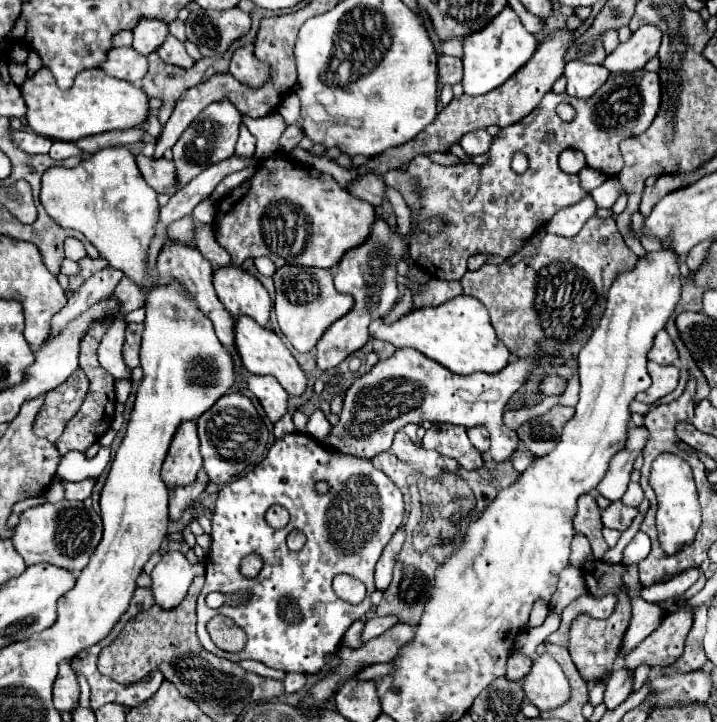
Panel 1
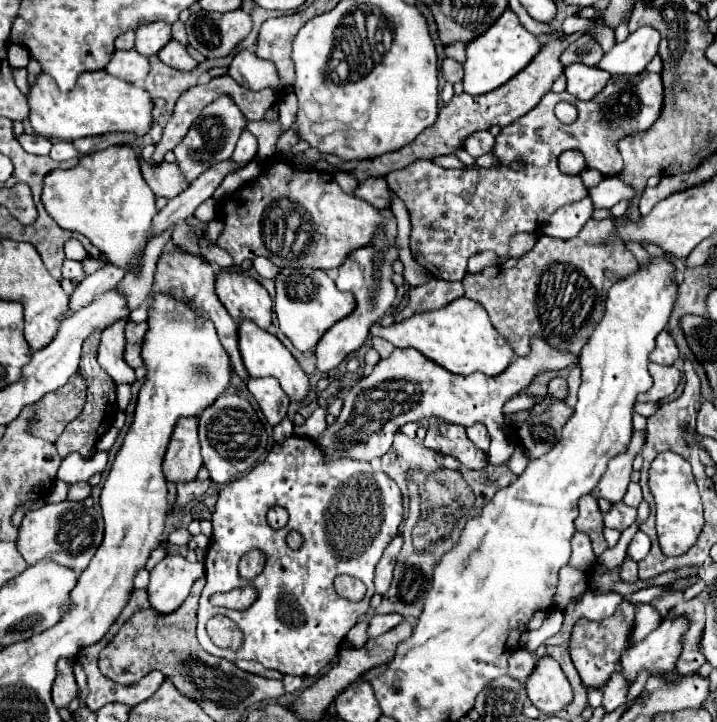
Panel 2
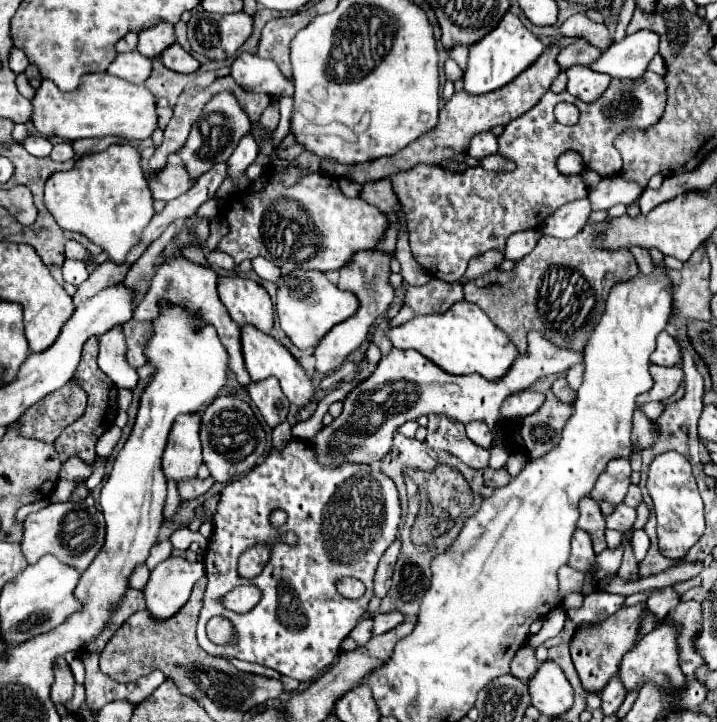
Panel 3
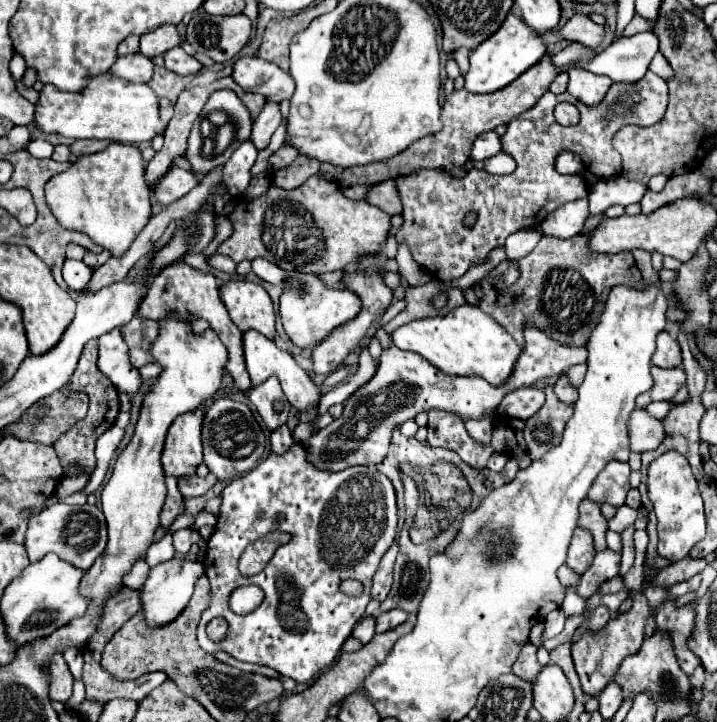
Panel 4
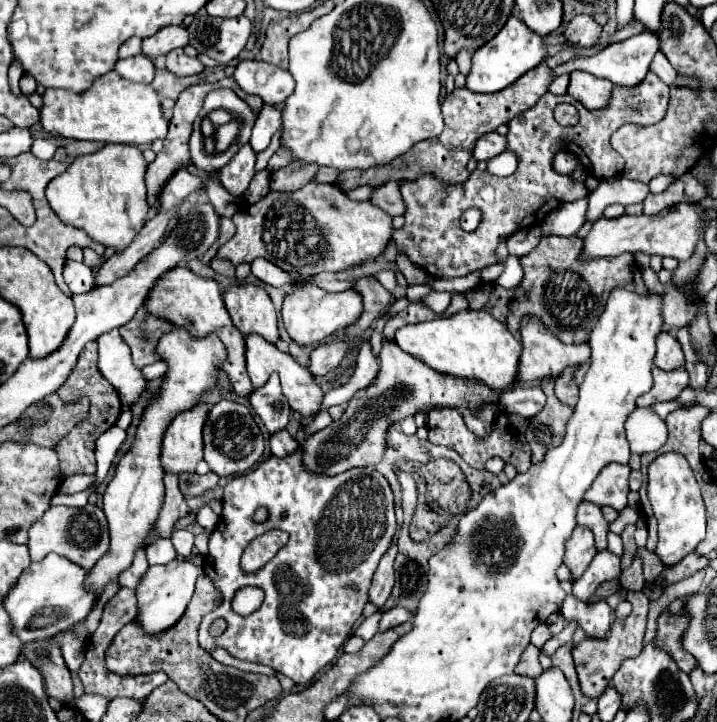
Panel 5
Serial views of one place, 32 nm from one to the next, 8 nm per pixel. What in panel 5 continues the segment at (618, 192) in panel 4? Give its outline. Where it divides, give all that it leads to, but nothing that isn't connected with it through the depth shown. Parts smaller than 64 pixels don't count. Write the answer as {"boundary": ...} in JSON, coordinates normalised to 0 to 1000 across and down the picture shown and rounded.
{"boundary":[[[859,244],[854,249],[840,249],[834,255],[831,263],[823,266],[820,277],[823,277],[823,285],[820,285],[820,296],[817,302],[820,305],[831,305],[840,299],[842,288],[856,283],[856,280],[868,280],[870,285],[876,283],[887,283],[887,280],[895,280],[895,274],[904,269],[904,255],[895,255],[895,252],[881,252],[870,244]]]}

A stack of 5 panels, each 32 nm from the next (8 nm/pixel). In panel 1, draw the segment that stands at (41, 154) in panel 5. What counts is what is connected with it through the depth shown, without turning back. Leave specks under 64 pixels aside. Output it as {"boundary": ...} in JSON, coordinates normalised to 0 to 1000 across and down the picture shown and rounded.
{"boundary":[[[14,180],[14,191],[17,197],[25,199],[28,208],[39,211],[39,213],[67,213],[73,194],[47,186],[47,183],[33,183],[33,180]]]}

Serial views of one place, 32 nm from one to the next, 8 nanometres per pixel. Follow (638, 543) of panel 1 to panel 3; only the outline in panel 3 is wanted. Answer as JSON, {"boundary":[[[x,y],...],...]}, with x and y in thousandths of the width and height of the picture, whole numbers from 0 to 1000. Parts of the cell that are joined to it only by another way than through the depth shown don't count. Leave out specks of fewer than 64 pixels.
{"boundary":[[[887,734],[884,742],[881,742],[881,765],[884,765],[884,770],[887,770],[890,778],[898,776],[904,759],[907,759],[907,748],[904,748],[901,737],[898,734]]]}

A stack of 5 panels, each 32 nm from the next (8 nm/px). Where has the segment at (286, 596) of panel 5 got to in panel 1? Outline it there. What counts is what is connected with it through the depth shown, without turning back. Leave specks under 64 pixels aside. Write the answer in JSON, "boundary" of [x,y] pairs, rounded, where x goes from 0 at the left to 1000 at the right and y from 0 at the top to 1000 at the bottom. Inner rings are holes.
{"boundary":[[[407,598],[399,601],[396,607],[385,609],[379,620],[374,623],[371,634],[357,643],[346,657],[338,662],[315,670],[304,681],[298,715],[296,715],[296,762],[287,770],[287,809],[276,825],[276,884],[282,895],[293,903],[298,903],[307,911],[318,914],[363,914],[377,925],[391,925],[399,931],[424,931],[424,934],[441,934],[452,922],[452,909],[466,903],[474,895],[474,884],[483,875],[483,870],[513,850],[519,842],[516,823],[522,820],[522,784],[547,745],[547,737],[558,731],[563,717],[563,695],[561,695],[561,681],[552,676],[552,670],[516,637],[491,632],[491,629],[474,629],[463,626],[444,609],[438,609],[430,601],[421,598]],[[444,665],[455,665],[460,670],[457,684],[446,687],[438,679],[438,670]],[[379,698],[391,698],[404,709],[404,723],[393,734],[382,734],[371,726],[368,712]],[[410,731],[421,734],[427,740],[427,753],[418,765],[404,765],[399,756],[399,742]],[[357,767],[365,773],[365,792],[357,801],[343,801],[335,792],[335,778],[338,773]],[[469,795],[488,795],[508,806],[510,812],[510,828],[491,839],[480,831],[471,831],[471,825],[463,817],[463,801]],[[290,820],[310,820],[310,823],[329,823],[329,820],[343,820],[346,831],[335,837],[312,837],[301,845],[290,842],[285,828]],[[312,850],[324,856],[340,875],[343,875],[343,895],[335,903],[315,903],[307,900],[296,886],[290,886],[290,873],[287,861],[296,853]]]}

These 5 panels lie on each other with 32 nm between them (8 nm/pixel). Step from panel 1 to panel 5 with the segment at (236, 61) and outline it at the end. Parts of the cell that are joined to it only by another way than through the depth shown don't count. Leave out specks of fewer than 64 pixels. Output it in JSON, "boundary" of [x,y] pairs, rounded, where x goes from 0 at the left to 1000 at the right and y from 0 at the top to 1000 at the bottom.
{"boundary":[[[335,83],[326,111],[343,130],[360,130],[374,144],[393,144],[410,127],[407,105],[368,83]]]}

